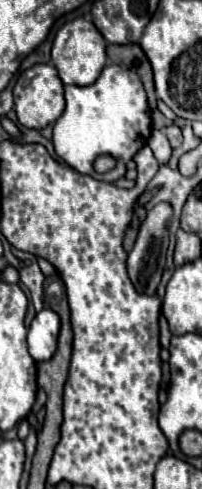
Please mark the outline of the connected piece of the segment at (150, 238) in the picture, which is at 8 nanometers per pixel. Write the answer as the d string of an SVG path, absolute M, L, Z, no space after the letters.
M157 203L151 211L147 211L147 217L137 231L133 251L127 257L127 273L135 291L139 293L145 295L157 293L157 285L161 281L161 273L165 267L165 253L169 245L169 219L171 219L171 207L167 207L167 203Z

